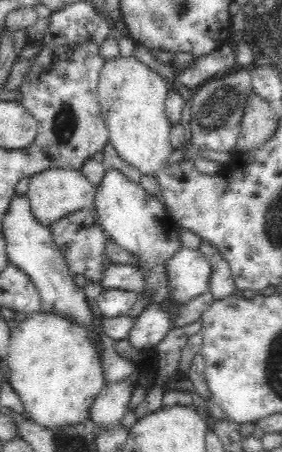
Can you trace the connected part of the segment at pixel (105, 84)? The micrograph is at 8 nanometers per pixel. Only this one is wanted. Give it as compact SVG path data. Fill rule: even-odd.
M133 56L130 58L117 57L107 59L101 67L98 83L98 99L100 102L101 116L104 119L110 141L116 149L117 155L133 169L137 169L141 175L149 175L157 179L168 168L169 157L175 147L171 146L170 129L171 122L167 118L164 103L167 99L169 84L155 70L147 67Z

